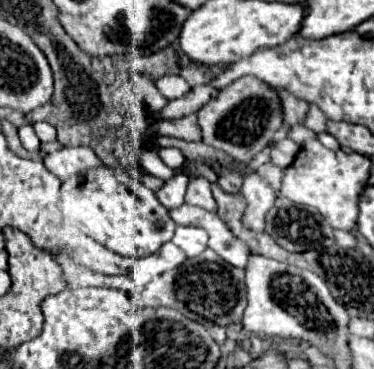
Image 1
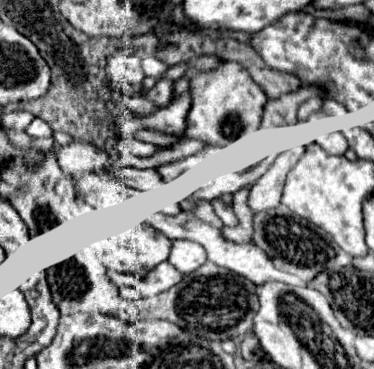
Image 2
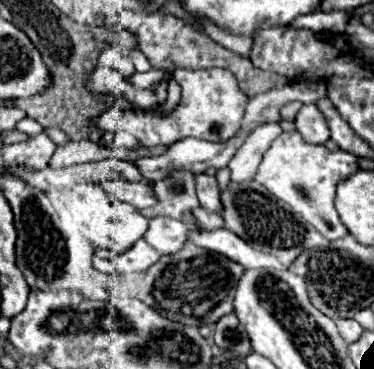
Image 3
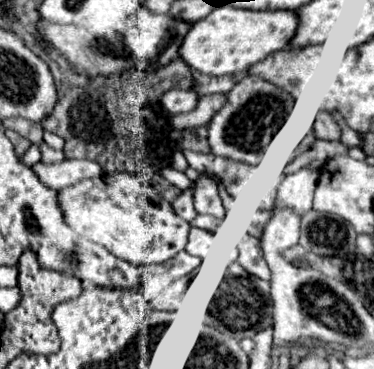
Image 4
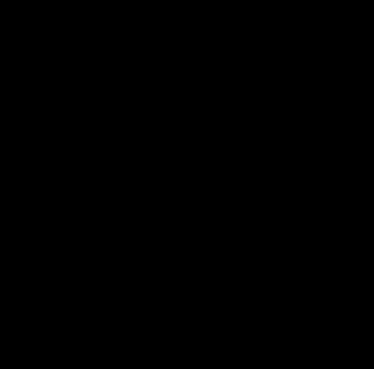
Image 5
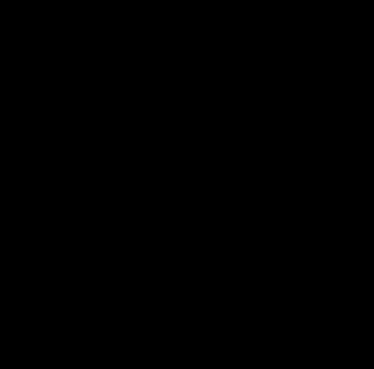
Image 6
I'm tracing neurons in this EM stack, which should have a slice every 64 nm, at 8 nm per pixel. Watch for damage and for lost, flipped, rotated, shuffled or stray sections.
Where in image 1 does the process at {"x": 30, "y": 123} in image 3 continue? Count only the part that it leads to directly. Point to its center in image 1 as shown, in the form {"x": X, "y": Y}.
{"x": 47, "y": 133}

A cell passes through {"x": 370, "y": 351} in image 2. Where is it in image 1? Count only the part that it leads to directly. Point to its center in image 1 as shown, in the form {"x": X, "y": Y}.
{"x": 367, "y": 329}

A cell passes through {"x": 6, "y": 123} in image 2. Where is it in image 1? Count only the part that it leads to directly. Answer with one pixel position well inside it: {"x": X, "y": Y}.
{"x": 29, "y": 139}

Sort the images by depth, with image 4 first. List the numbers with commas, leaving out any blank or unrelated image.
4, 1, 2, 3

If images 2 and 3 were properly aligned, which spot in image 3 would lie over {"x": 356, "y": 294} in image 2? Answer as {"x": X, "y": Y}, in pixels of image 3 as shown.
{"x": 333, "y": 273}

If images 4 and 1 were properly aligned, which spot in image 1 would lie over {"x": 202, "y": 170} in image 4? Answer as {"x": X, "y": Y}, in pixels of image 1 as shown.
{"x": 194, "y": 162}

